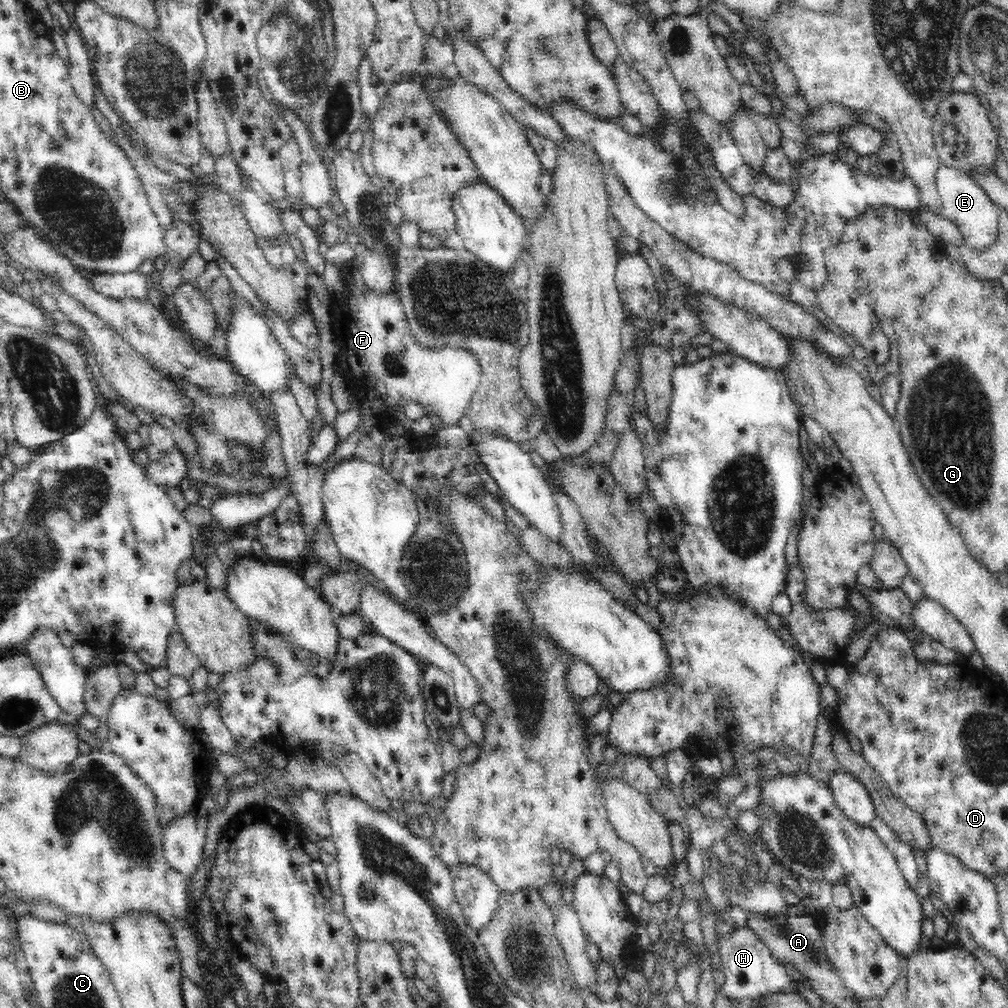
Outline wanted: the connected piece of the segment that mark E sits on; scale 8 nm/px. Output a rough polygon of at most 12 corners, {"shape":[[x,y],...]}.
{"shape":[[941,164],[942,214],[963,243],[998,242],[1000,208],[974,178]]}

